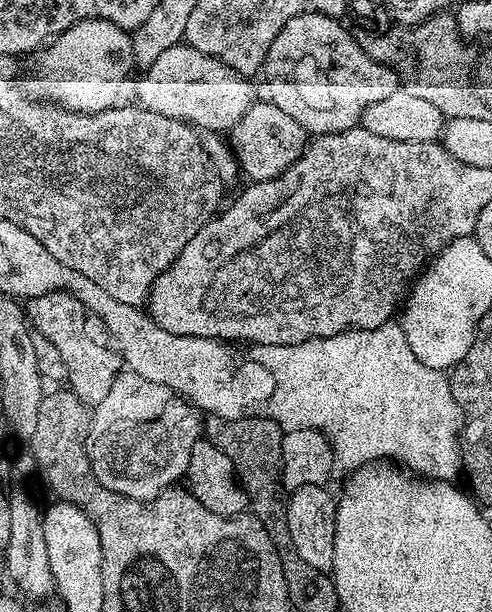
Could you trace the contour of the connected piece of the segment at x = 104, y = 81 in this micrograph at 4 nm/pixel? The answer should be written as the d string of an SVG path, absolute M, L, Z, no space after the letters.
M87 18L57 34L47 43L43 54L44 67L36 82L41 99L79 114L93 114L121 105L124 85L128 77L130 82L134 71L129 31L118 28L110 20Z

